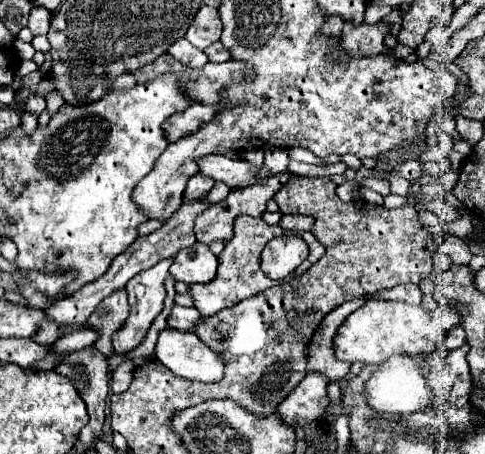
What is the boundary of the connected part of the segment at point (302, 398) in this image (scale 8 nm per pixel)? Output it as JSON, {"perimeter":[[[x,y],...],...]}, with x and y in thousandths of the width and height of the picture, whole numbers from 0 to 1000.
{"perimeter":[[[652,819],[631,824],[631,833],[569,899],[573,916],[581,916],[581,930],[606,943],[631,938],[643,925],[660,921],[676,899],[672,850],[676,841],[664,824]]]}

